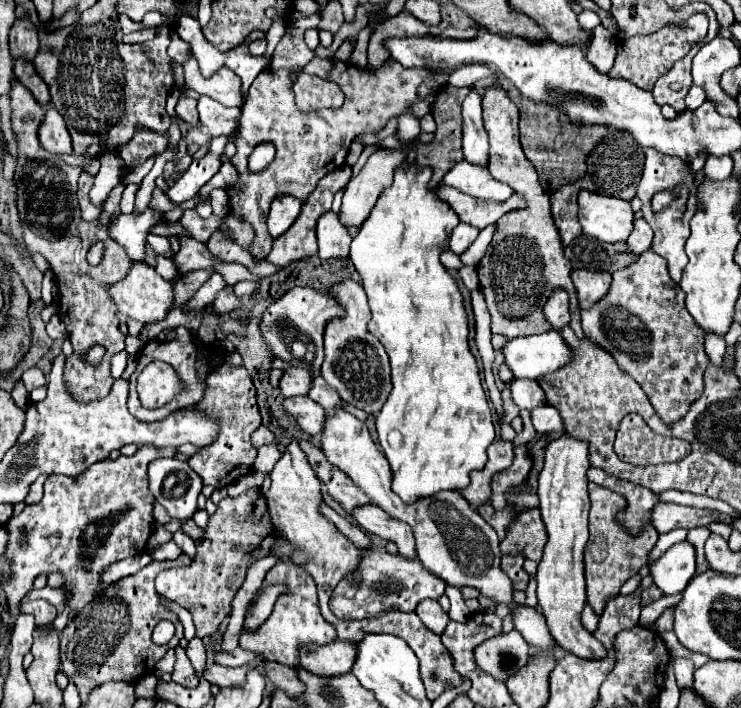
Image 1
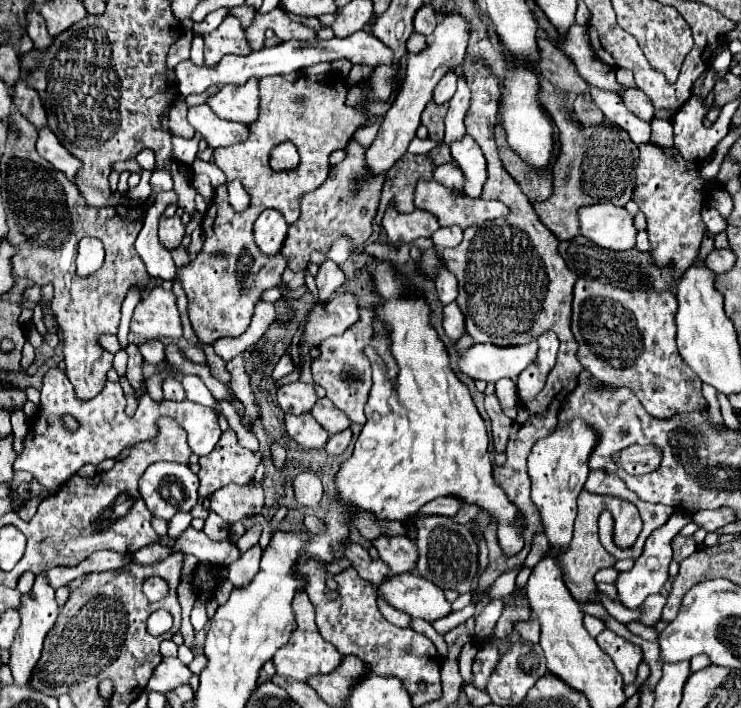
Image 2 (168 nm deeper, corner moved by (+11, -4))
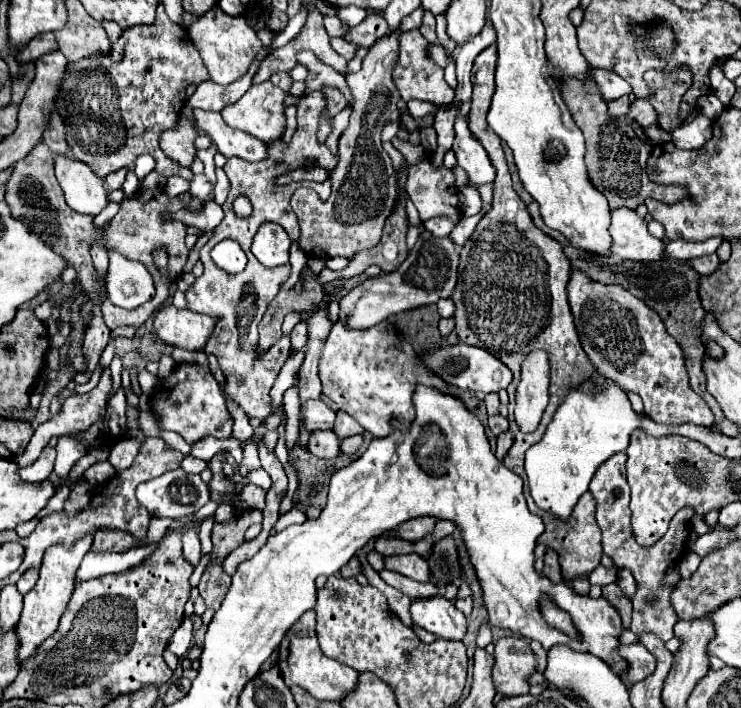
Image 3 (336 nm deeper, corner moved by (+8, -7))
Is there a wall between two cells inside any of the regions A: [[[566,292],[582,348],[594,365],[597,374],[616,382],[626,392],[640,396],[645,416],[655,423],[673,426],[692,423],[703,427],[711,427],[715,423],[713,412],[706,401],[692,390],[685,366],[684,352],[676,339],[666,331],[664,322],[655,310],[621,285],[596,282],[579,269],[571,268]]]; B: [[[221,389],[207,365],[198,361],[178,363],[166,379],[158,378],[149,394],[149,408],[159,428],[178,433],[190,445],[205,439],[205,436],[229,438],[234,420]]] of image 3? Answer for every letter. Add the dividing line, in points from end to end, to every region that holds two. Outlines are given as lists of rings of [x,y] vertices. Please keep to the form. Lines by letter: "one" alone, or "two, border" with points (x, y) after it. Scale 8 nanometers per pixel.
A: one
B: one

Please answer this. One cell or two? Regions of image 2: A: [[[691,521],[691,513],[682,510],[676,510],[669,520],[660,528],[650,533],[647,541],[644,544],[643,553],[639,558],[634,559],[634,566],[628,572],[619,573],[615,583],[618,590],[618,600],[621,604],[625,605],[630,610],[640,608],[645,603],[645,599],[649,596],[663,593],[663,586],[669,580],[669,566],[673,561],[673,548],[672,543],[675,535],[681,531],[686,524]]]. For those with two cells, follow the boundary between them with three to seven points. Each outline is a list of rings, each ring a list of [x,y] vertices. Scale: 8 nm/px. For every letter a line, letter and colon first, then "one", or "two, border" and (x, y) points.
A: one

